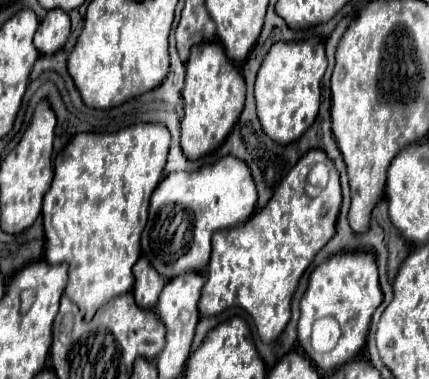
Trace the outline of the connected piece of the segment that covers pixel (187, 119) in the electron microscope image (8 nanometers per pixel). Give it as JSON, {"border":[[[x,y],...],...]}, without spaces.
{"border":[[[216,42],[196,44],[186,62],[186,86],[182,90],[184,118],[180,122],[180,146],[186,158],[198,160],[226,140],[244,108],[244,96],[244,78],[236,64],[228,60],[224,48]]]}

